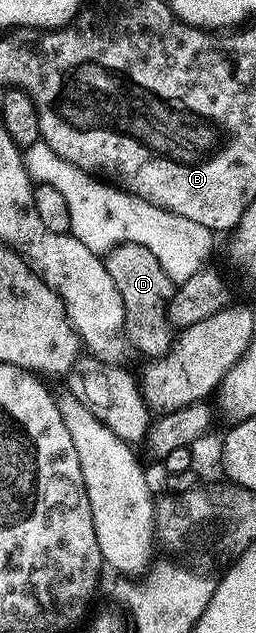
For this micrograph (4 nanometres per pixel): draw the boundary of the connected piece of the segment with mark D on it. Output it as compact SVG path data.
M118 244L109 249L104 262L111 274L111 282L115 282L115 290L119 290L119 298L123 298L124 339L129 339L145 358L162 355L171 341L171 327L166 320L166 310L175 291L173 279L167 270L163 270L163 266L159 266L159 258L155 258L155 254L151 254L151 250L142 244Z

